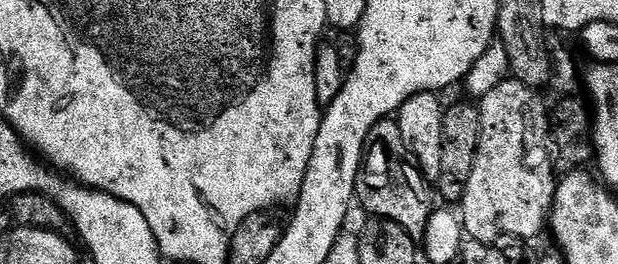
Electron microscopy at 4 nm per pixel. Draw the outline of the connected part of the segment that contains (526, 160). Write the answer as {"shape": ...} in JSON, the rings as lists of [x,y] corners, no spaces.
{"shape":[[[506,79],[499,82],[494,89],[487,91],[487,95],[480,98],[479,108],[481,111],[481,134],[479,135],[479,147],[475,155],[475,163],[471,167],[471,179],[467,179],[467,191],[463,199],[459,202],[459,216],[463,222],[463,228],[470,238],[482,241],[482,246],[489,247],[500,237],[537,237],[541,233],[541,228],[546,228],[549,219],[549,210],[553,207],[553,196],[557,190],[558,174],[553,171],[553,164],[549,158],[549,119],[547,105],[540,101],[538,94],[529,89],[522,81],[516,79]]]}

